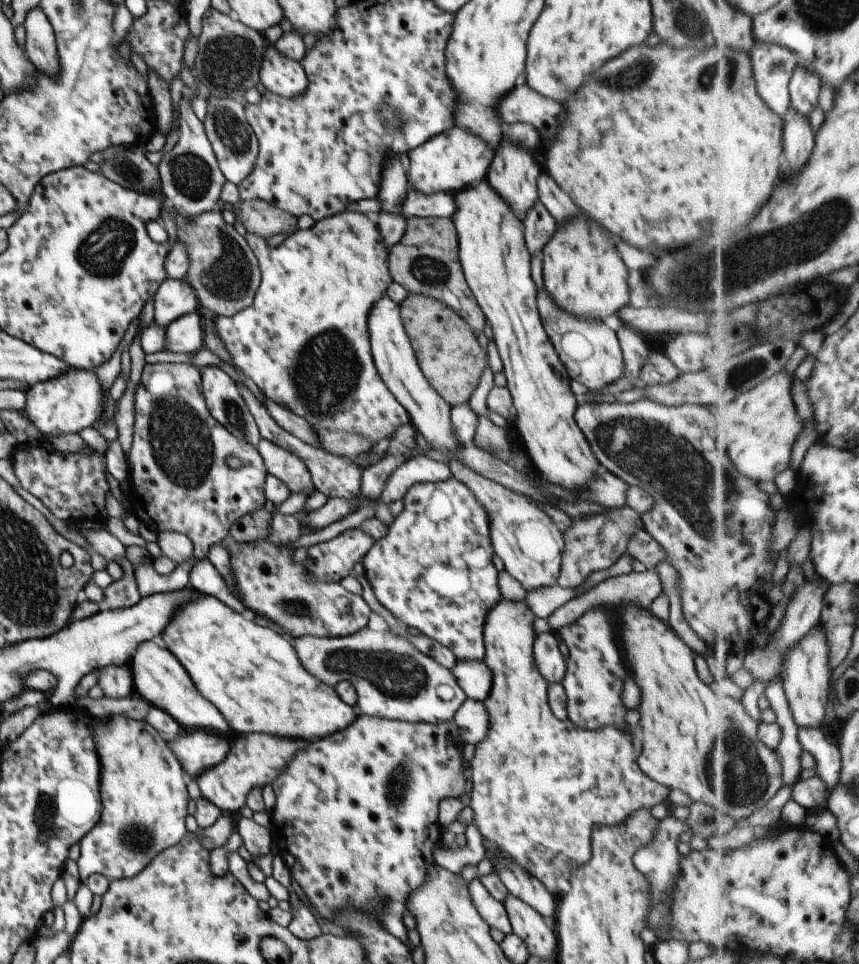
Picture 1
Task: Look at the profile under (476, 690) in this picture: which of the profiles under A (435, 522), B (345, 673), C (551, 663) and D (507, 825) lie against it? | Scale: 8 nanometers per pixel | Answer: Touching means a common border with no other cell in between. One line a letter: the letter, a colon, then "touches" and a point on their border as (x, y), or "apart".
A: touches (469, 659)
B: touches (455, 683)
C: apart
D: touches (491, 679)

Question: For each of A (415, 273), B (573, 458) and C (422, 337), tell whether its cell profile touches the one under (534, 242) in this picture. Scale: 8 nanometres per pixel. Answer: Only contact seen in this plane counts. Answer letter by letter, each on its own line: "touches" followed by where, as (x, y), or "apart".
A: apart
B: touches (523, 237)
C: apart

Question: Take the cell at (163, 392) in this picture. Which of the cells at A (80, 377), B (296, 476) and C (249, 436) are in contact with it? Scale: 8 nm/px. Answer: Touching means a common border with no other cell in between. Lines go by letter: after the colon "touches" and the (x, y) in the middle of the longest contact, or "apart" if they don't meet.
A: apart
B: touches (261, 460)
C: touches (216, 420)

